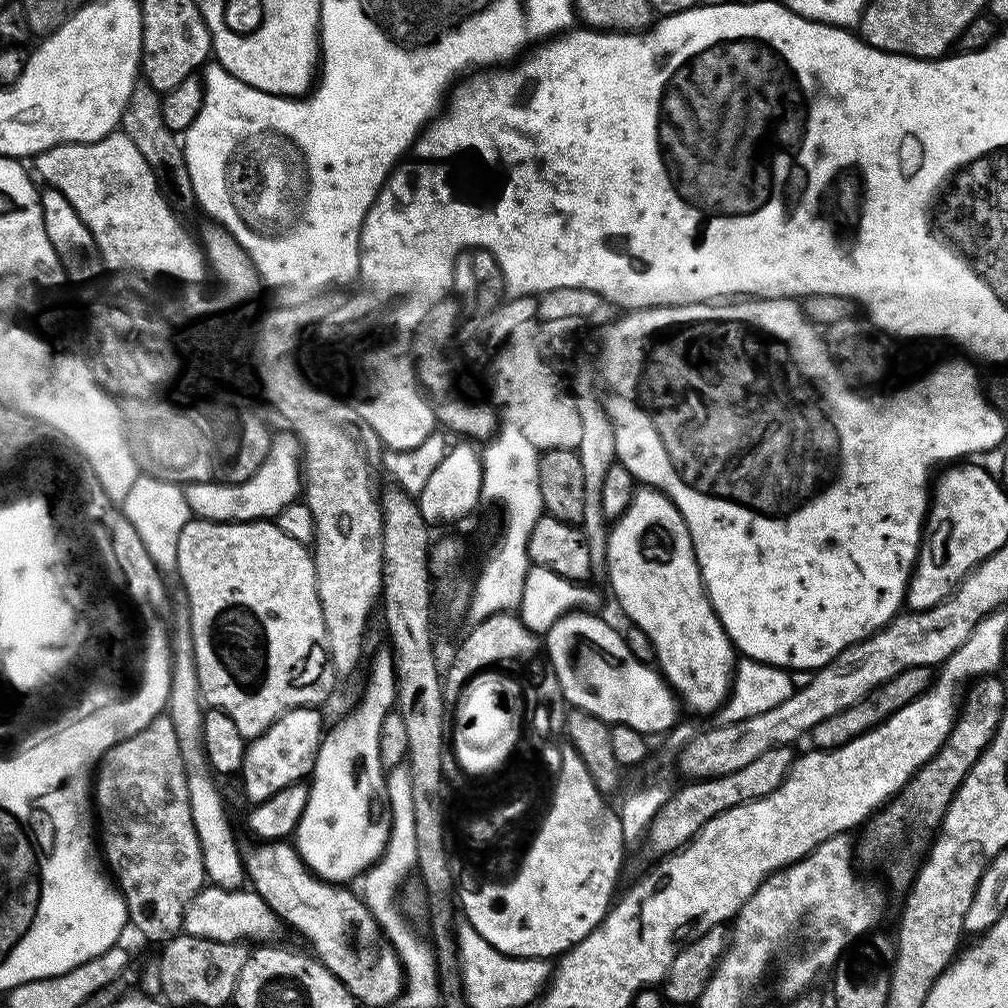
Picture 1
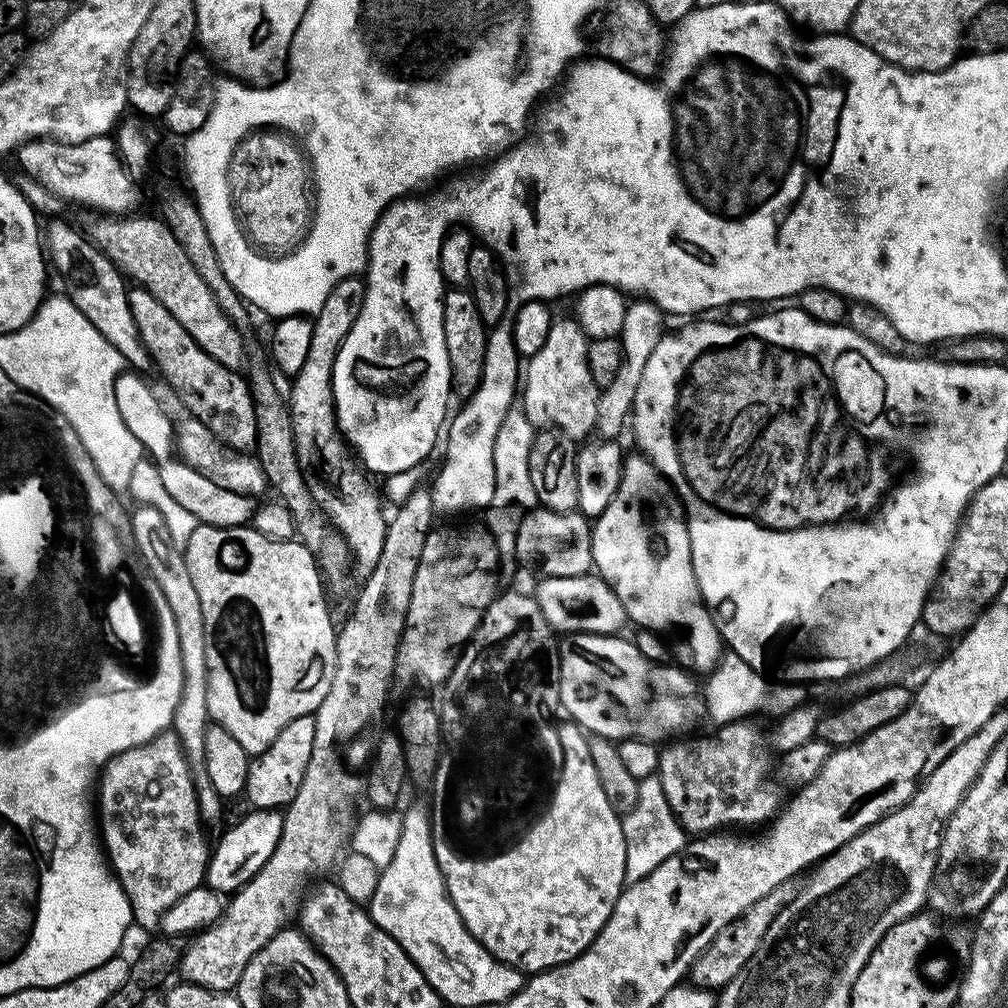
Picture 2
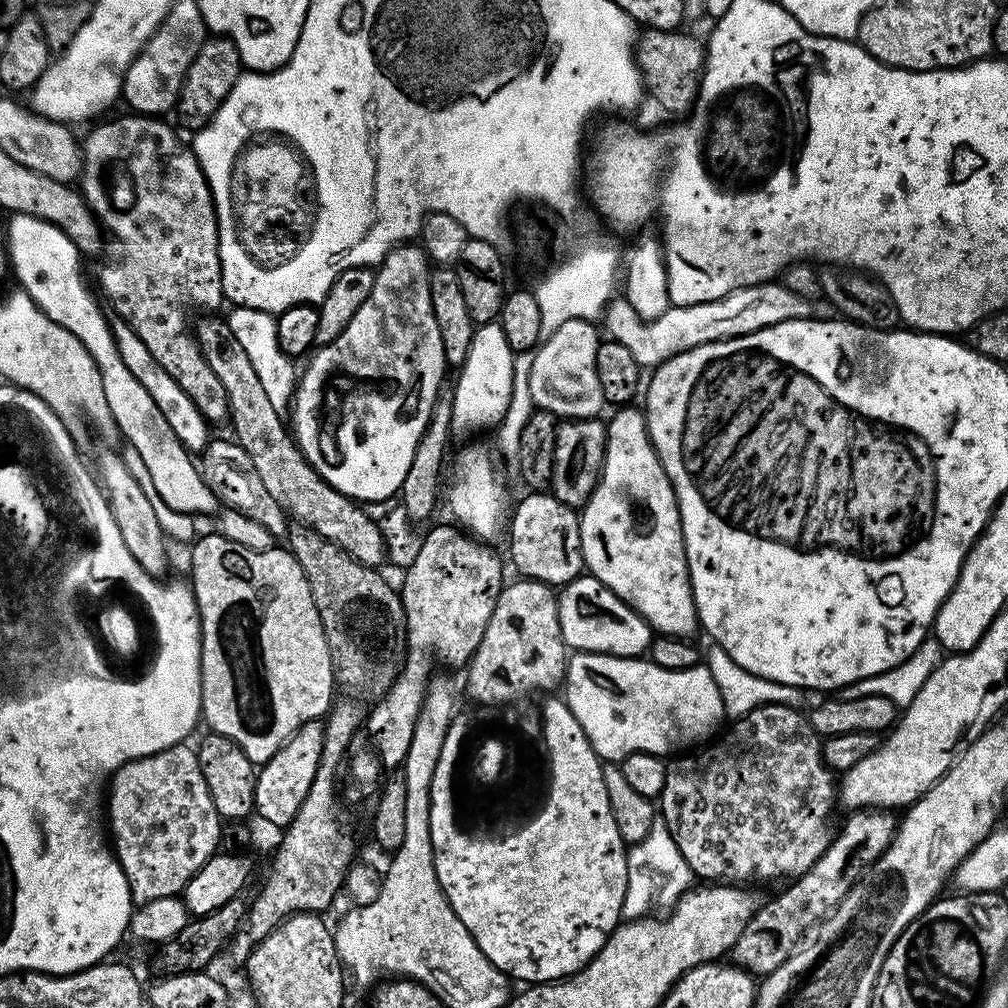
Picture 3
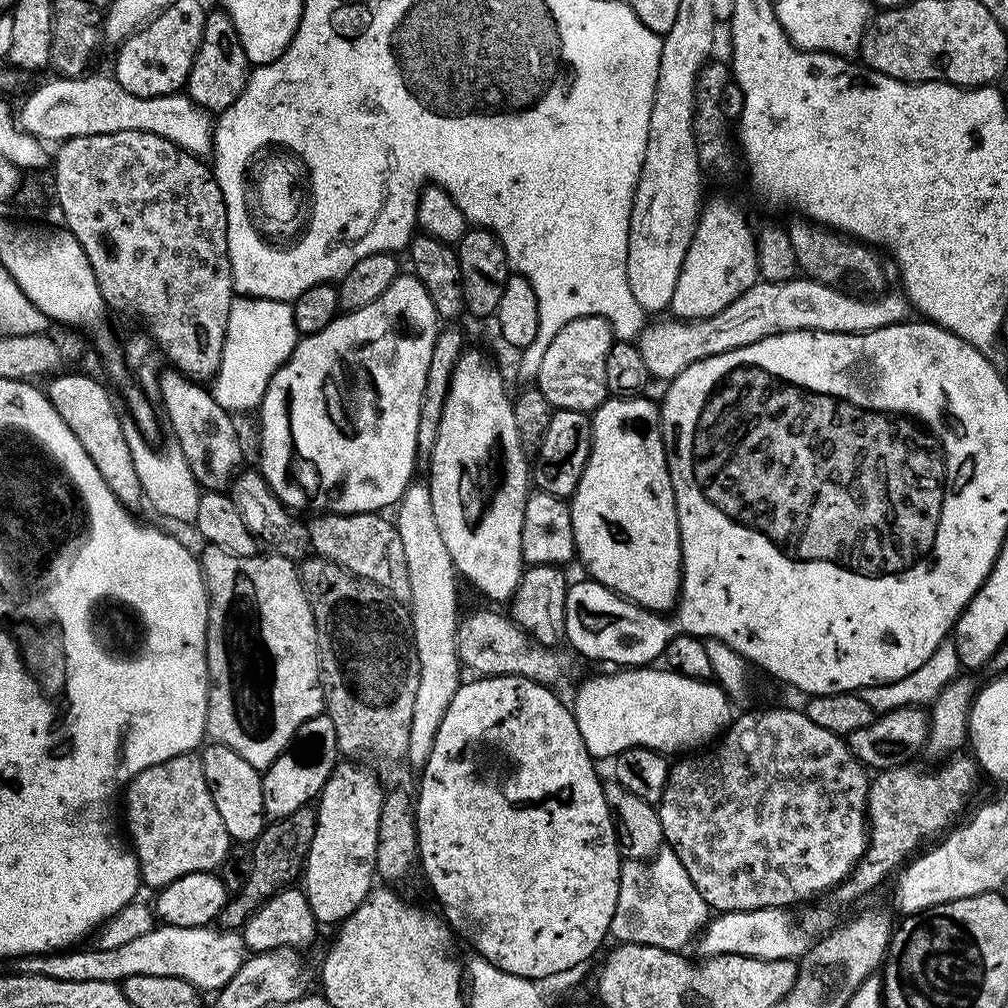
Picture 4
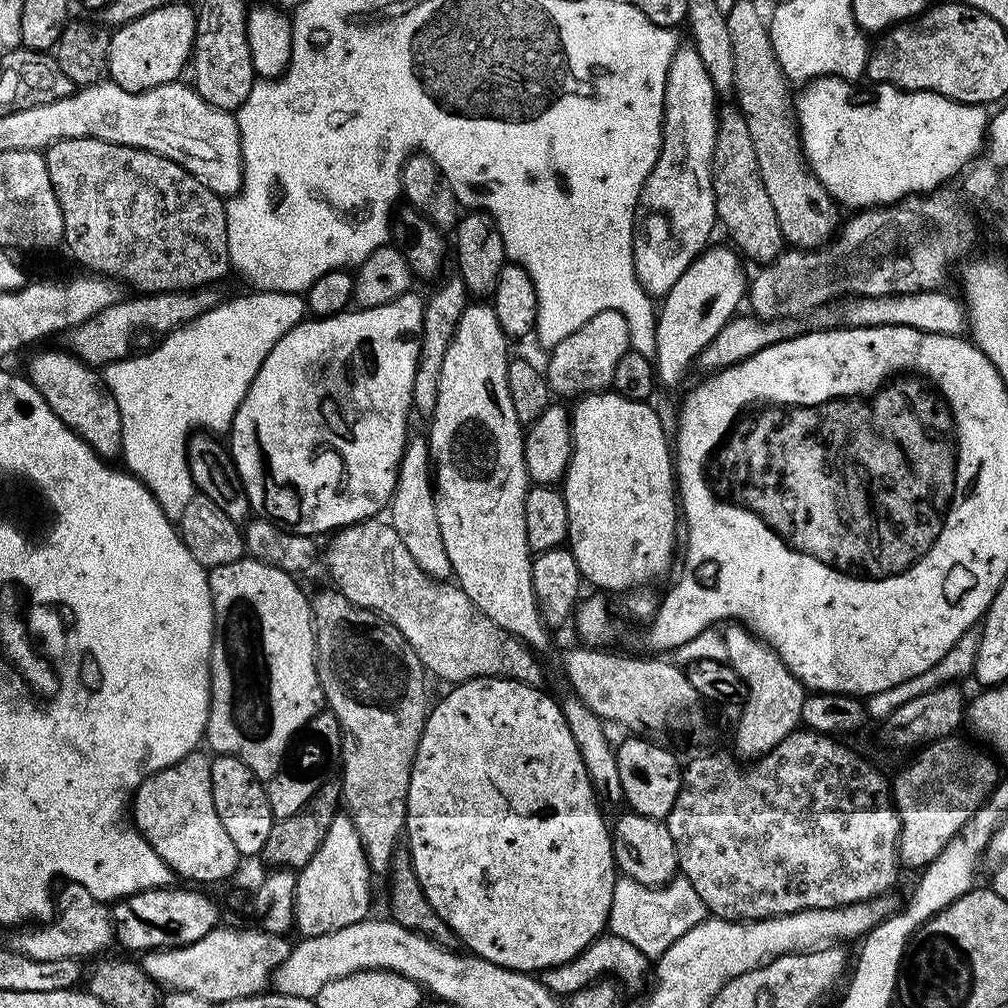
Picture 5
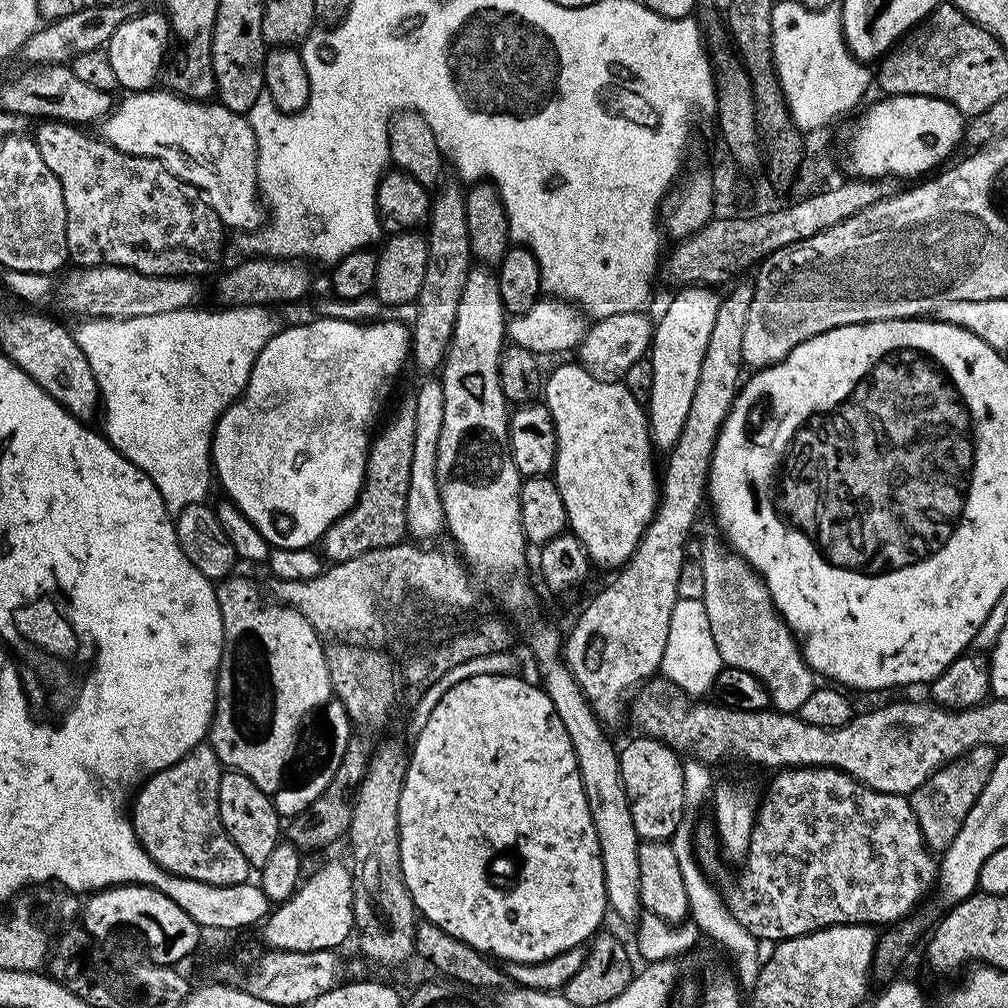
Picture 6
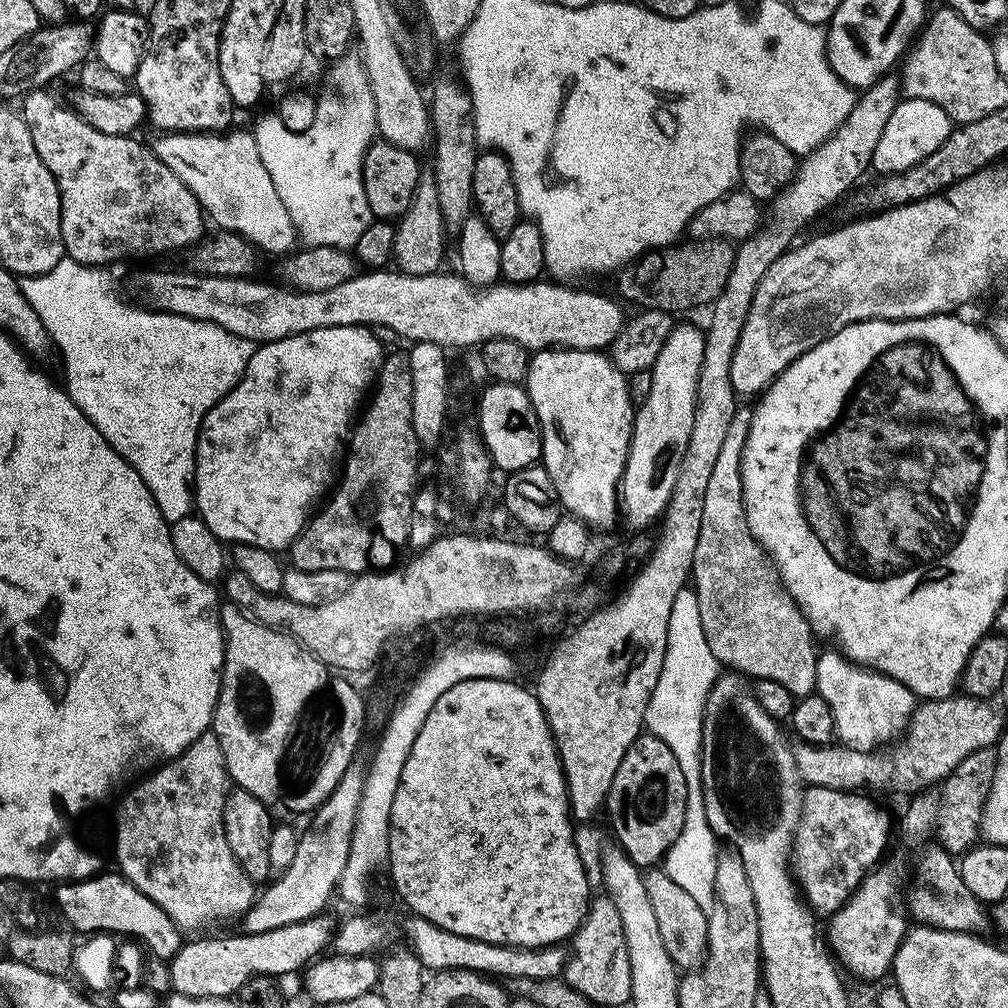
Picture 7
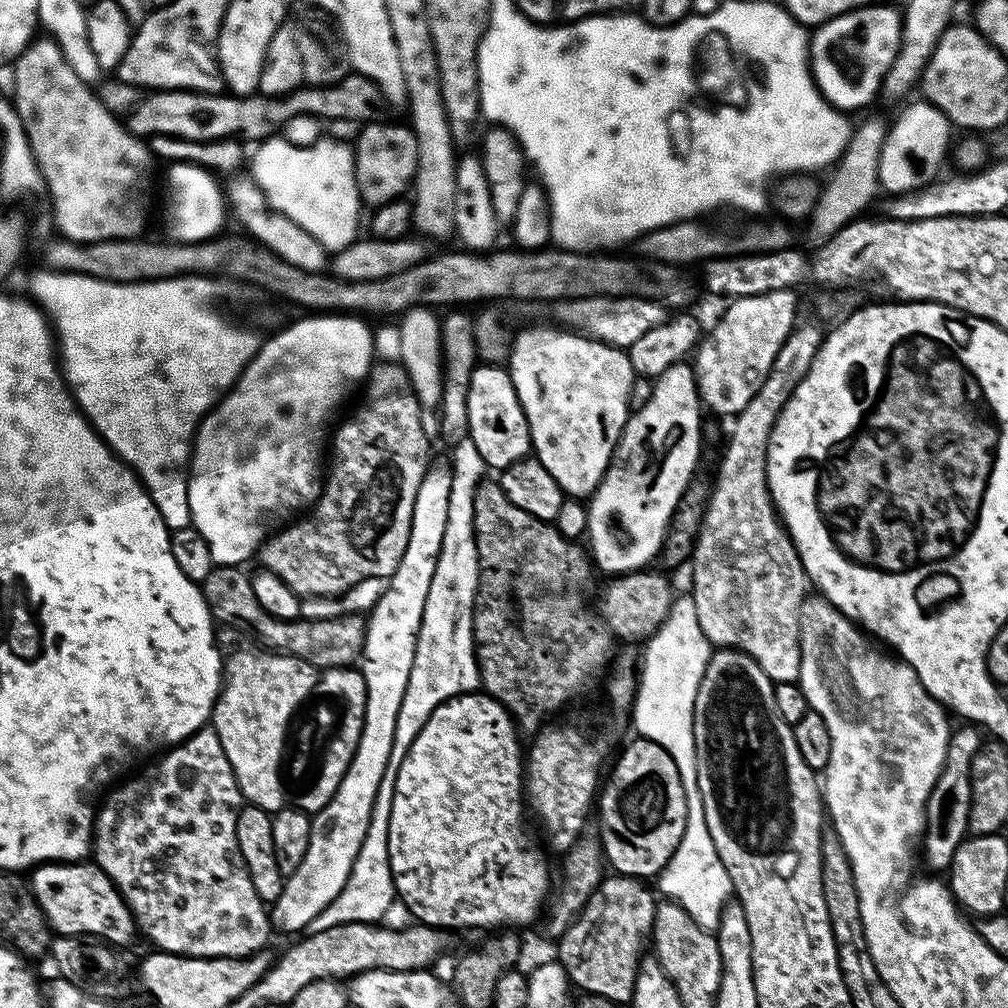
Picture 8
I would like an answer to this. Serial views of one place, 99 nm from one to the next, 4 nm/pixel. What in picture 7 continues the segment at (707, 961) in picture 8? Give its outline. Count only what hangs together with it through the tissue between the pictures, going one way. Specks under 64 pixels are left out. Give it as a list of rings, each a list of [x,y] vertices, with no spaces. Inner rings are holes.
[[[653,866],[647,869],[644,877],[646,894],[650,894],[650,906],[654,906],[654,915],[658,921],[658,930],[662,933],[662,943],[666,945],[666,954],[676,963],[677,969],[695,970],[704,963],[704,954],[708,951],[708,914],[694,902],[694,897],[686,894],[682,886],[664,870]]]

